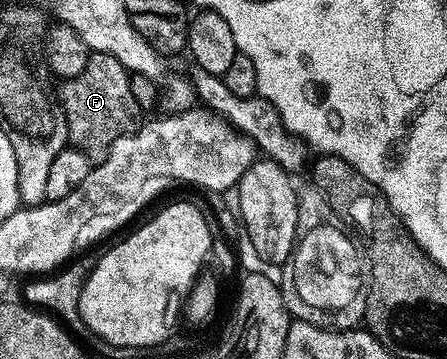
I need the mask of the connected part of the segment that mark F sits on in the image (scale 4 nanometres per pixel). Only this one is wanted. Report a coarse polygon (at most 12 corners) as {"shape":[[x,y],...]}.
{"shape":[[93,53],[65,81],[66,135],[105,153],[140,124],[131,73]]}

